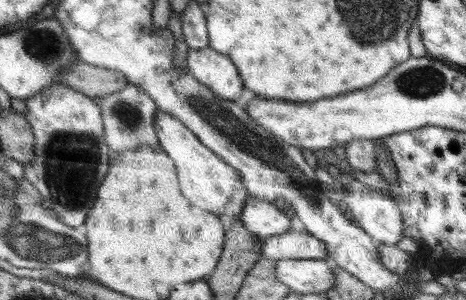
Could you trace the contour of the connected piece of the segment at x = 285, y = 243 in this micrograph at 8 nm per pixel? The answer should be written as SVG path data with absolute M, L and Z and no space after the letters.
M295 231L265 238L260 258L329 260L325 242L321 242L315 236Z

